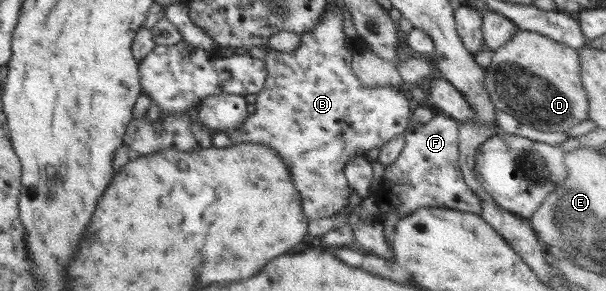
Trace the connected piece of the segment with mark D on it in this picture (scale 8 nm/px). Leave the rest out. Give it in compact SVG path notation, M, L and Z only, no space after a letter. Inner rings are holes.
M517 28L511 38L492 53L482 84L496 109L539 131L563 132L588 119L576 51L532 31Z

